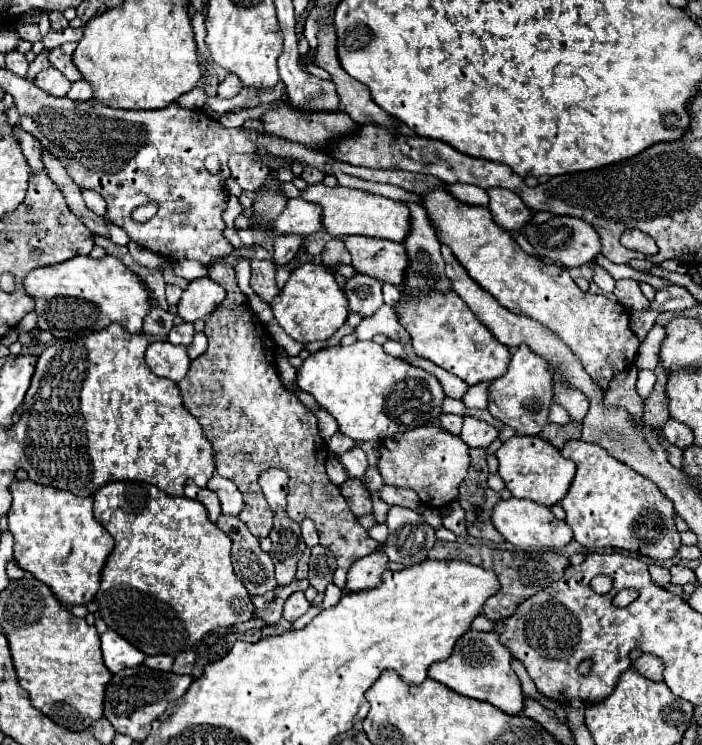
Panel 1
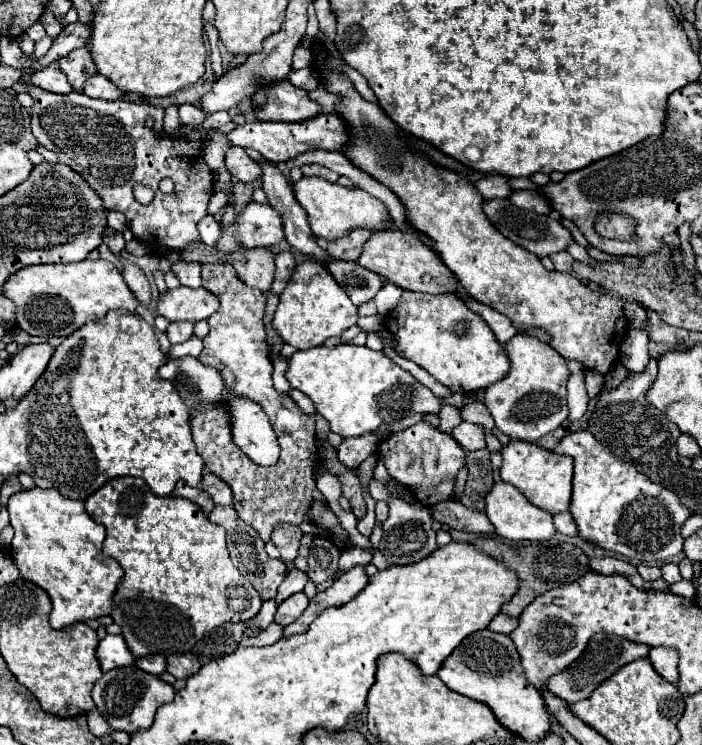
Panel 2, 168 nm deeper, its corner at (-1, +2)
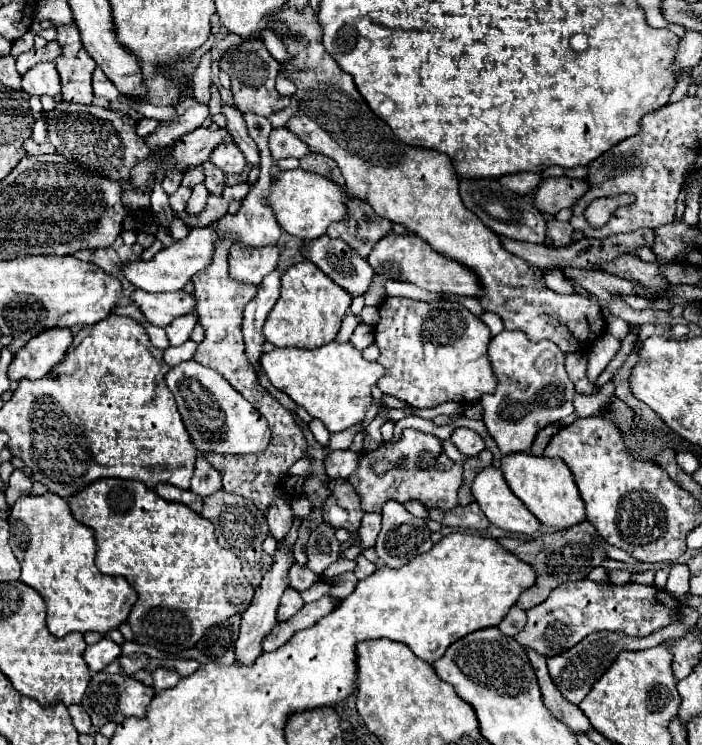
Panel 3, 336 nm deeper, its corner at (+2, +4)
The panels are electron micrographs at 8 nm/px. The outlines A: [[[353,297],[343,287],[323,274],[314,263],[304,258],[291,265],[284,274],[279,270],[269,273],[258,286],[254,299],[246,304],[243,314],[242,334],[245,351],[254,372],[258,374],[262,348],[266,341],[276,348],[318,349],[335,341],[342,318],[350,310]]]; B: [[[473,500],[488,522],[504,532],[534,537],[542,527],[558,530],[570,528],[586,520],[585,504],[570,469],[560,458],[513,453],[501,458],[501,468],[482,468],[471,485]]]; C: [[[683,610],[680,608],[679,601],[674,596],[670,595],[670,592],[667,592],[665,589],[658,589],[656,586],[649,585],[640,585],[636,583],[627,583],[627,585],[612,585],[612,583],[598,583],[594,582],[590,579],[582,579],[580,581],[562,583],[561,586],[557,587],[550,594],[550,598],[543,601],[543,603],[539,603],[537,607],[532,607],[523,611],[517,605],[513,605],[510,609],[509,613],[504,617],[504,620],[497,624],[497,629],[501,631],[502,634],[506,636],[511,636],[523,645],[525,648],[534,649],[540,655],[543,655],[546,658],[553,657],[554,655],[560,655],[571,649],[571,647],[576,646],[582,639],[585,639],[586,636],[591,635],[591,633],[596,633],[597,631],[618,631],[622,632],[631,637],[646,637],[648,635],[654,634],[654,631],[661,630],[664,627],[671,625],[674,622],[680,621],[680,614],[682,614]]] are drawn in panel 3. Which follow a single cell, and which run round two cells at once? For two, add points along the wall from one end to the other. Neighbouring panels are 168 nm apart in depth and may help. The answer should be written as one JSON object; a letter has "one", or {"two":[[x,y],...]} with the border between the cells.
{"A":{"two":[[281,274],[279,296],[267,314],[262,326],[262,334],[266,340]]},"B":{"two":[[501,468],[503,479],[510,490],[542,526]]},"C":{"two":[[526,611],[525,623],[513,636]]}}

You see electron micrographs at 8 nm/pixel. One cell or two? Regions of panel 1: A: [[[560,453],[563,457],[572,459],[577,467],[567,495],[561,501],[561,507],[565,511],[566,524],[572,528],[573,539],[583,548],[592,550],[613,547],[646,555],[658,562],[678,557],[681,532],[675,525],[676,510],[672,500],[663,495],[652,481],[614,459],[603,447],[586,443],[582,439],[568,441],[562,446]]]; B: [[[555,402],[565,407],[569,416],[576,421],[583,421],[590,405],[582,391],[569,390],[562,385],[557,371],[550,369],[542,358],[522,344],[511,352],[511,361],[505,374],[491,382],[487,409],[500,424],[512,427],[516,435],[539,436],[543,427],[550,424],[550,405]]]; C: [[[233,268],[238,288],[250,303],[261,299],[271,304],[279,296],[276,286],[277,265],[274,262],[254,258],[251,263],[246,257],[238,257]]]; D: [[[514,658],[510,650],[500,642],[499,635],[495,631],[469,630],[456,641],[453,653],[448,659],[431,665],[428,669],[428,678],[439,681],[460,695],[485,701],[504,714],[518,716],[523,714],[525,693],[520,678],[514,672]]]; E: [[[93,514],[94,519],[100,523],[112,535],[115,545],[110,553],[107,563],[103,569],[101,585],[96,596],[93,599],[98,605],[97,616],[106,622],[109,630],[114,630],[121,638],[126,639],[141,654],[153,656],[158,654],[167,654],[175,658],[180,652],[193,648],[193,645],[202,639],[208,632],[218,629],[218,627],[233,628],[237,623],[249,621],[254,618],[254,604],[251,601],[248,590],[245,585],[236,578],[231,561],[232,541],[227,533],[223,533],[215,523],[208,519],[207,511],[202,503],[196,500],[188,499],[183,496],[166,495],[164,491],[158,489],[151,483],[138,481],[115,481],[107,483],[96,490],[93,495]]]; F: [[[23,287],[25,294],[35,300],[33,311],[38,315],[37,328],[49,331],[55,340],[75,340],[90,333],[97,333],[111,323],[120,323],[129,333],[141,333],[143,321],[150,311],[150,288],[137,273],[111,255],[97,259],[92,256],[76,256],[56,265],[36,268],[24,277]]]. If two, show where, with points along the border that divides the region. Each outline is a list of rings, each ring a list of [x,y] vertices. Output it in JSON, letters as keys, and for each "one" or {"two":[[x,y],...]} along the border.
{"A":"one","B":{"two":[[551,369],[550,373],[554,389],[553,399],[555,401]]},"C":{"two":[[251,263],[249,284],[260,298]]},"D":"one","E":"one","F":"one"}

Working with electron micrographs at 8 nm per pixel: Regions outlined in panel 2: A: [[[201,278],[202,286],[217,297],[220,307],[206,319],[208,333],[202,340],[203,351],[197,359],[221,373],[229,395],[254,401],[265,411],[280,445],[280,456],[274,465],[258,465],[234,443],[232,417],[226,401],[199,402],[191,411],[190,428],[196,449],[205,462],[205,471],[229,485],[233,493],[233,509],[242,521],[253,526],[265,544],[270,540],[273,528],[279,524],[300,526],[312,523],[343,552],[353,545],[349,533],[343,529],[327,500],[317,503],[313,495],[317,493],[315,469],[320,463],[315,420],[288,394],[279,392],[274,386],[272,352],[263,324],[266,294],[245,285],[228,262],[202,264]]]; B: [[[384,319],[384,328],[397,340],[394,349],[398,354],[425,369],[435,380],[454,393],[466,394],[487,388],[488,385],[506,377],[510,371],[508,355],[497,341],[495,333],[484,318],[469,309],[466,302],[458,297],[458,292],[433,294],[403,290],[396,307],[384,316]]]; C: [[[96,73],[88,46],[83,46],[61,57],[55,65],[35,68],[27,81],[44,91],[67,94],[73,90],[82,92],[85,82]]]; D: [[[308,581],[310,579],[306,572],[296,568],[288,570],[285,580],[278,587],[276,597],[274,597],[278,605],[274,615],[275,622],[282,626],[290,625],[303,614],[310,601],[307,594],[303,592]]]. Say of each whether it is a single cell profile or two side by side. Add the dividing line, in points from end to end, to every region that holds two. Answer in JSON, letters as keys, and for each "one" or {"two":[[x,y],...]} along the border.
{"A":"one","B":"one","C":{"two":[[55,64],[66,77],[74,89]]},"D":{"two":[[302,592],[291,594],[278,605]]}}

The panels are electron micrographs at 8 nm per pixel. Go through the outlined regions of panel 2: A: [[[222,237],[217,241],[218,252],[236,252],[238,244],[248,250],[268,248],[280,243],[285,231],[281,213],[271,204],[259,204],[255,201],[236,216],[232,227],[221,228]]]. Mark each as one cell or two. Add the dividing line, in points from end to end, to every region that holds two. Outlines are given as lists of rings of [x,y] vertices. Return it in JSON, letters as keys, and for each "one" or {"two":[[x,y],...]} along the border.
{"A":"one"}

